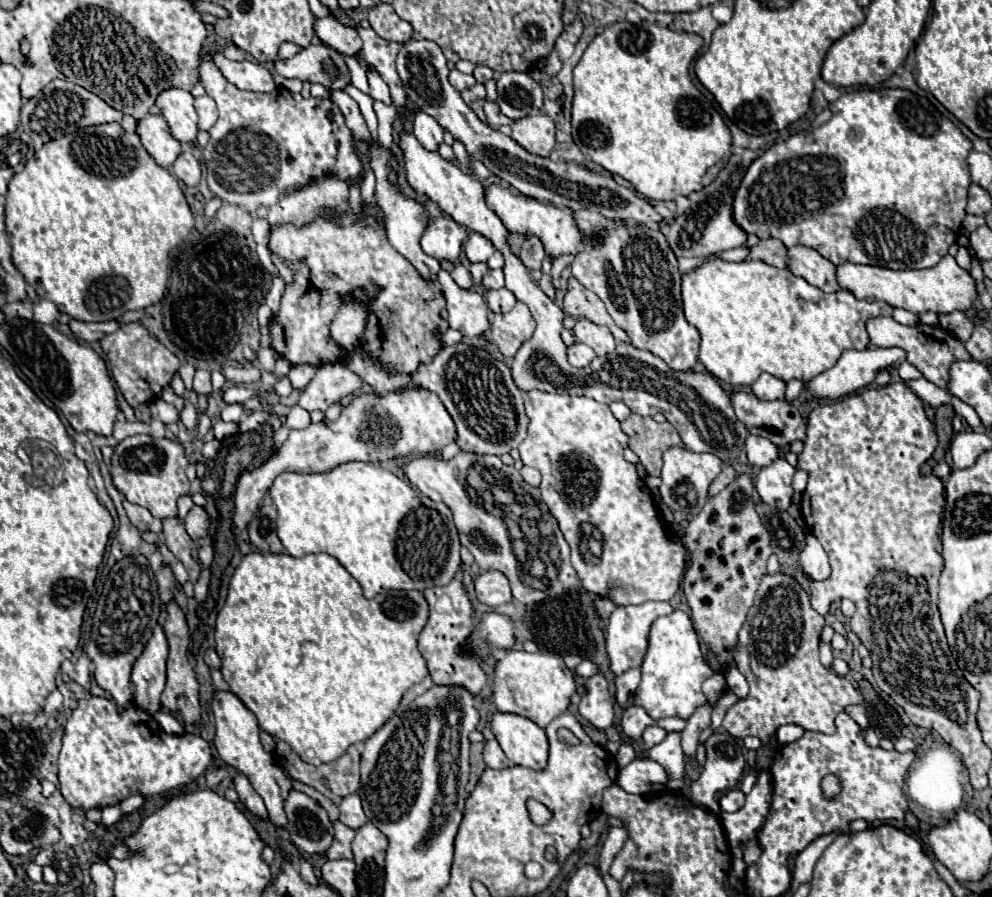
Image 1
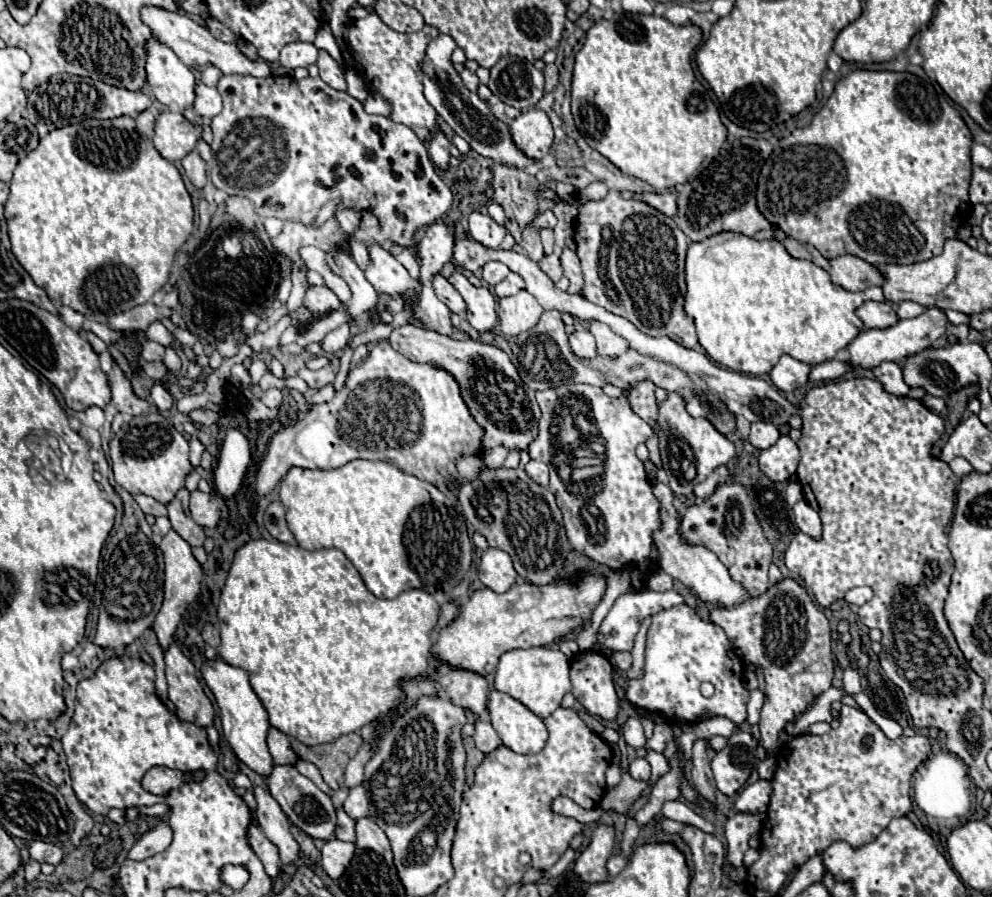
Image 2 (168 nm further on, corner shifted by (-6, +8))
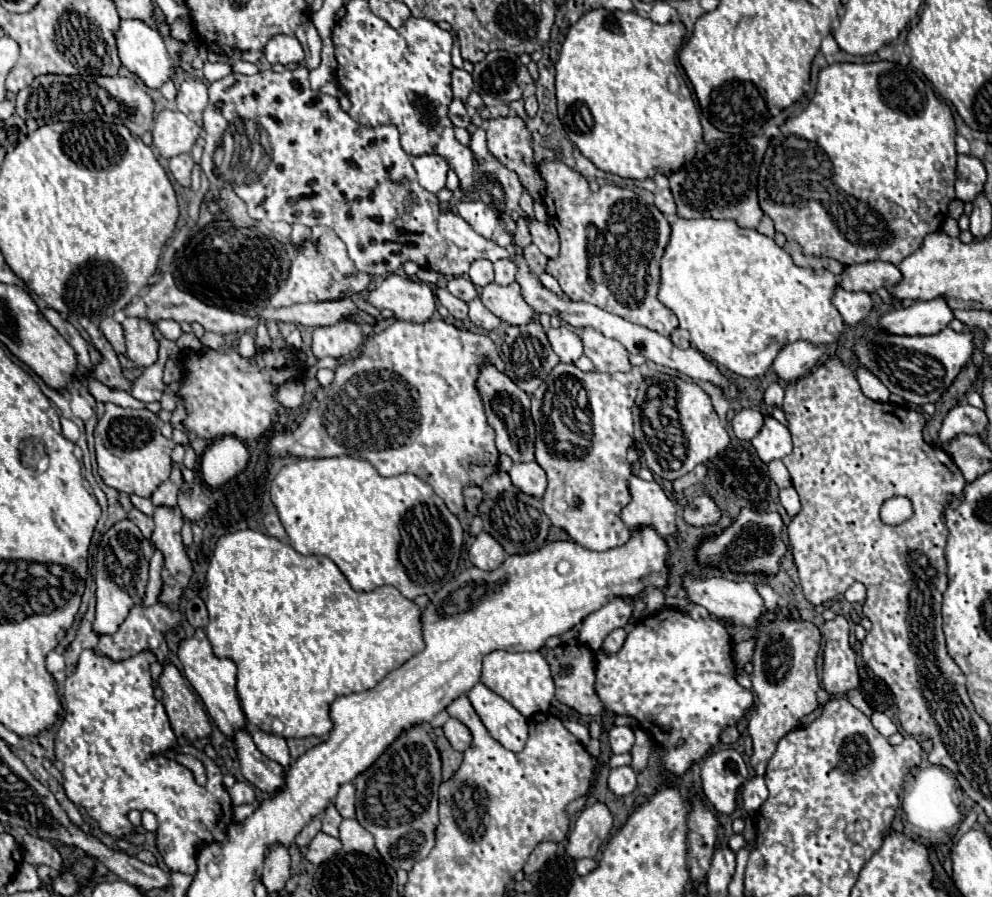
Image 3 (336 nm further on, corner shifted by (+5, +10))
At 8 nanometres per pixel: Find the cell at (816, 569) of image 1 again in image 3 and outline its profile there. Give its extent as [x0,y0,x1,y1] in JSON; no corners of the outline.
[780,486,802,518]

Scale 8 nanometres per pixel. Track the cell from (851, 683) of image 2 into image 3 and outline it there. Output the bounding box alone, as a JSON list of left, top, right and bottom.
[846,690,872,716]

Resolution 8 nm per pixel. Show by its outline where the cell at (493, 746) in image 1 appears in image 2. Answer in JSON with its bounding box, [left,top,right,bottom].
[473,722,501,752]

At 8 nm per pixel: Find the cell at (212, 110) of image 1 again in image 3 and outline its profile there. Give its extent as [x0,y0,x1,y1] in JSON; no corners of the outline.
[176,80,208,118]

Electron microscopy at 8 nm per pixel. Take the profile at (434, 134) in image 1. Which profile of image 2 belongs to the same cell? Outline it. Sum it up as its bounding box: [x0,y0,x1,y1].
[429,132,451,172]

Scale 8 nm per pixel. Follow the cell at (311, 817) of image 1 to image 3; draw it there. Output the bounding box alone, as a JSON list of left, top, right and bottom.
[234,732,286,796]

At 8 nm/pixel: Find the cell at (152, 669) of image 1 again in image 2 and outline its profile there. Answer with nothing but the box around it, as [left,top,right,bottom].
[155,530,203,650]

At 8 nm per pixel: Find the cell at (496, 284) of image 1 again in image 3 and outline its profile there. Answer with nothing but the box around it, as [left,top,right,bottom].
[468,260,494,288]

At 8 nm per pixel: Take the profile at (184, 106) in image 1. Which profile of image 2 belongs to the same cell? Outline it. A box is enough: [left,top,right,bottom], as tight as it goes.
[145,40,195,110]

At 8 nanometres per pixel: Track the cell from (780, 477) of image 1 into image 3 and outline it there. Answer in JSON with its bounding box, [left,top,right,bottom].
[752,416,792,464]

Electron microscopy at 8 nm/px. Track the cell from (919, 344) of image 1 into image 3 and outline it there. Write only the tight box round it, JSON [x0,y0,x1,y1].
[832,286,872,326]

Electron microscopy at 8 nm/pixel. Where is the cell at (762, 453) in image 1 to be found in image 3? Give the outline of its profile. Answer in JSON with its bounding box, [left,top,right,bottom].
[732,408,764,440]

